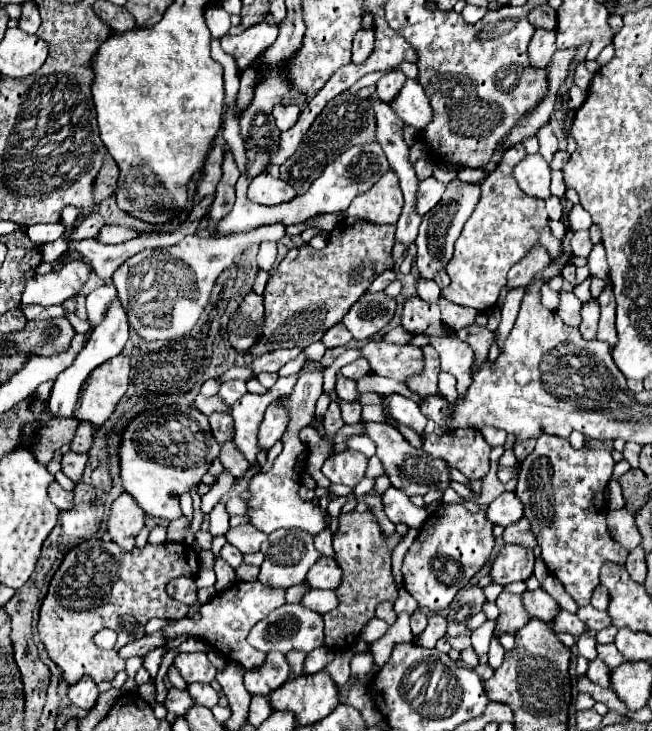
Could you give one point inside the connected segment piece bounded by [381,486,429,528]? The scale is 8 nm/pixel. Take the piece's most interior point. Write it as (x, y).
(398, 507)

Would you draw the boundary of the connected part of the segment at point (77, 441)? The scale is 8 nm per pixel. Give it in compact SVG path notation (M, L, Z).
M79 420L75 438L73 438L71 444L69 444L71 450L73 450L73 452L81 452L81 454L85 454L85 452L91 448L91 442L93 442L93 428L91 428L91 422Z

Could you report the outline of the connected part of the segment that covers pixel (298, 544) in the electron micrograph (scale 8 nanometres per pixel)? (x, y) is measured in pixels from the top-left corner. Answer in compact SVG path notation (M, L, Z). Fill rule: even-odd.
M285 528L271 532L267 542L263 542L261 552L265 554L265 560L261 564L259 582L263 582L263 586L275 586L275 588L289 588L289 586L301 584L305 580L307 570L321 556L313 546L311 534L307 534L307 532L303 534L301 530L285 530Z

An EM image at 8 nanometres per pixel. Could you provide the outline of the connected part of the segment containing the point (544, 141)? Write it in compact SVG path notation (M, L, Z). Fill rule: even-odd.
M551 124L543 126L543 130L539 130L537 138L539 138L539 154L541 154L547 162L551 162L553 154L557 152L557 138L555 138L555 134L553 134L553 130L551 130Z

